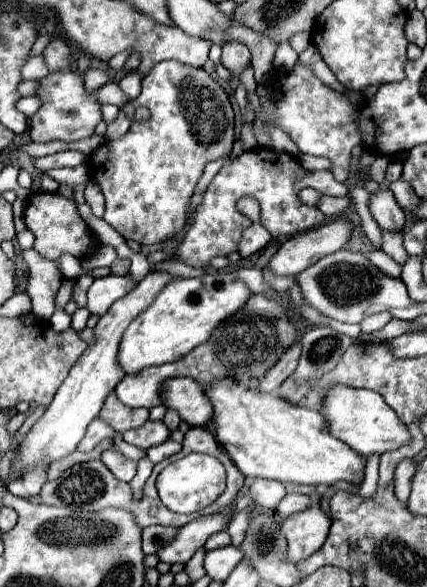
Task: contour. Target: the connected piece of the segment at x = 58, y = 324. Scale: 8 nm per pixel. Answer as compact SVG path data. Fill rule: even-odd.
M56 310L50 318L50 326L54 332L64 332L70 328L70 316L64 310Z

